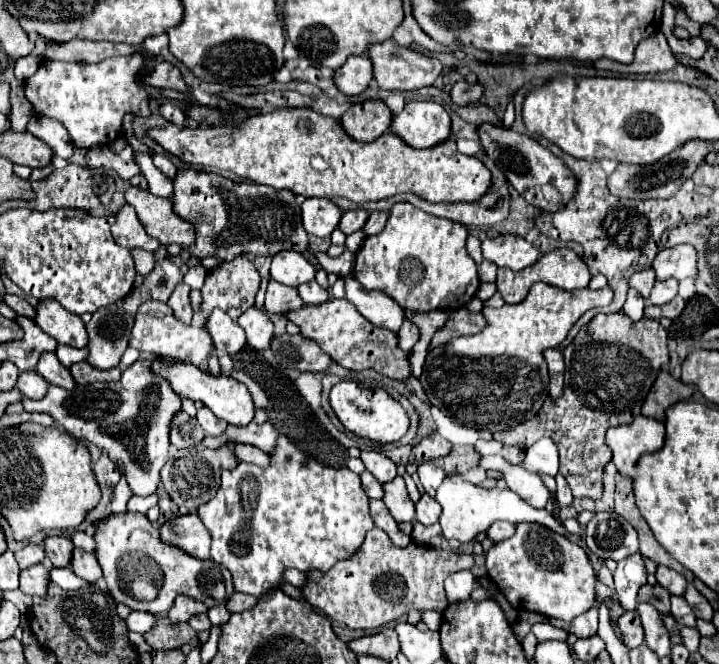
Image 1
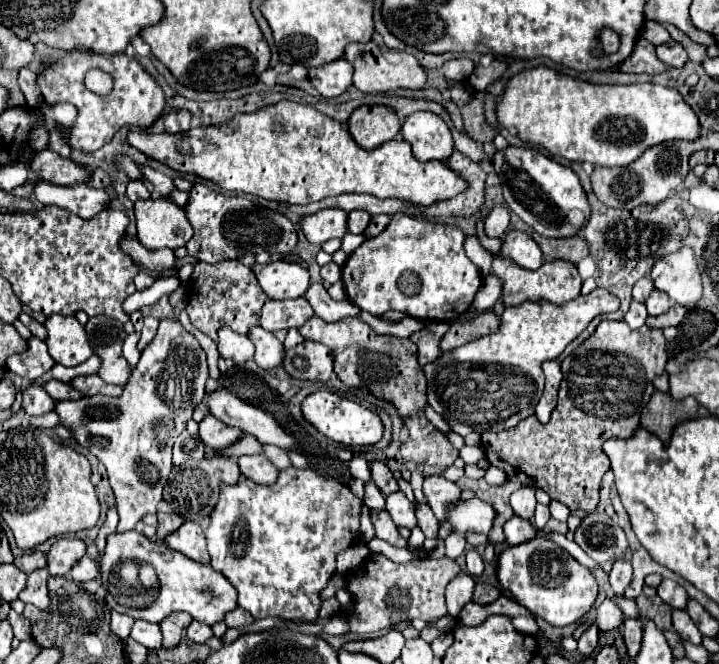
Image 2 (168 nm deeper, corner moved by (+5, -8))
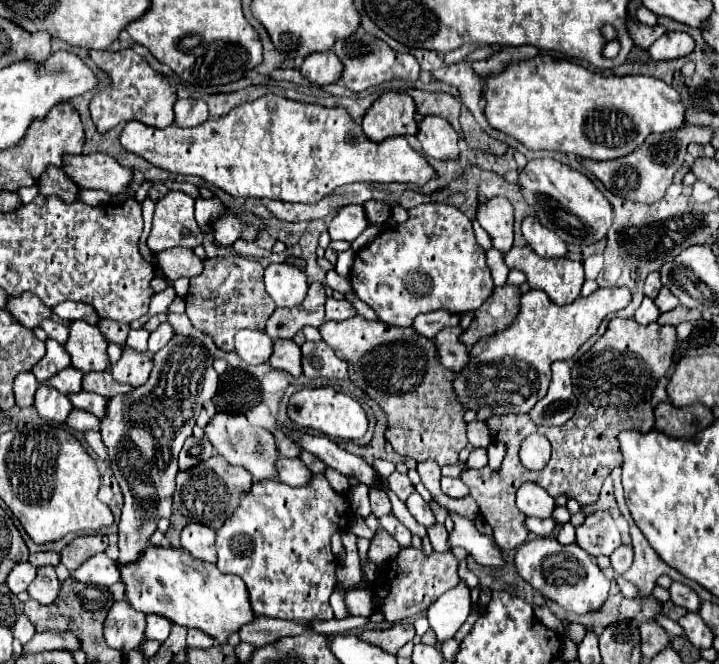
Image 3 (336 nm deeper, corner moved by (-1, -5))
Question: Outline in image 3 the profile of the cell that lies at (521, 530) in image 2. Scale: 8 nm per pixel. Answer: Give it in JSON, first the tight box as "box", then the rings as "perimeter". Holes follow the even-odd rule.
{"box":[526,517,558,537],"perimeter":[[[528,517],[526,523],[528,523],[526,527],[528,527],[534,535],[538,535],[538,537],[548,537],[548,535],[554,531],[554,527],[558,525],[554,517],[548,517],[548,519],[534,519],[534,517]]]}

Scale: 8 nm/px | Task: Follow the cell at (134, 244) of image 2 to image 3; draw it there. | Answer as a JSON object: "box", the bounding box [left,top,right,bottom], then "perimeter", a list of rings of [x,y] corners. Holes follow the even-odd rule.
{"box":[158,247,202,281],"perimeter":[[[172,247],[168,251],[158,253],[158,265],[170,281],[180,277],[196,277],[202,271],[202,259],[194,255],[192,249]]]}

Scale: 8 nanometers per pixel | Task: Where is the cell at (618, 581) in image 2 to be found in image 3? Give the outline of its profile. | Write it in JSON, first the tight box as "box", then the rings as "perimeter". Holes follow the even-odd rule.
{"box":[610,545,632,573],"perimeter":[[[620,545],[612,555],[610,555],[610,565],[616,573],[624,573],[632,565],[632,547],[630,545]]]}

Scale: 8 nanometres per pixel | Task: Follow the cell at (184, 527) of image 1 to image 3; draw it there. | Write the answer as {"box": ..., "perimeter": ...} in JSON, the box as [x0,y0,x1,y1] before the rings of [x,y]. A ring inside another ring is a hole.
{"box":[182,523,216,563],"perimeter":[[[188,523],[182,531],[182,547],[200,561],[216,563],[214,537],[216,531],[212,531],[210,527],[204,527],[200,523]]]}

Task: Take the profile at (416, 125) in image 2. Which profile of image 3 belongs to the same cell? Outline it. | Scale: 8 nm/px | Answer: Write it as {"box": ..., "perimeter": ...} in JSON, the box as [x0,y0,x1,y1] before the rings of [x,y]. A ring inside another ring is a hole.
{"box":[418,115,458,161],"perimeter":[[[426,115],[418,123],[418,141],[422,151],[438,161],[452,161],[458,159],[458,135],[452,125],[442,117]]]}

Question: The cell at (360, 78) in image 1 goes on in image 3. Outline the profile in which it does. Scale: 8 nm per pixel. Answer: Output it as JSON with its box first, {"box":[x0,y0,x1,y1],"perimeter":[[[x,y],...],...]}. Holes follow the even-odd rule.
{"box":[300,51,342,85],"perimeter":[[[324,51],[324,53],[312,53],[304,59],[300,73],[318,85],[330,85],[334,81],[340,79],[340,71],[342,71],[342,63],[340,59],[332,53],[332,51]]]}

